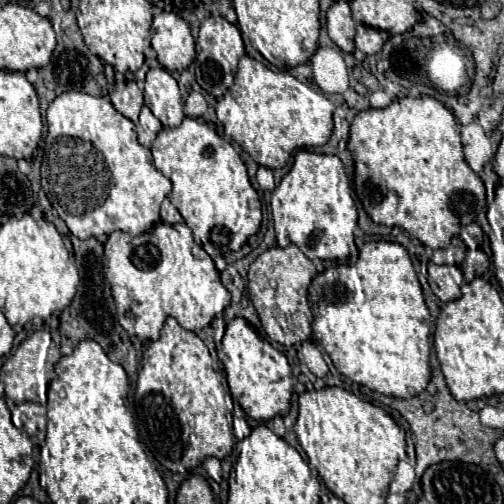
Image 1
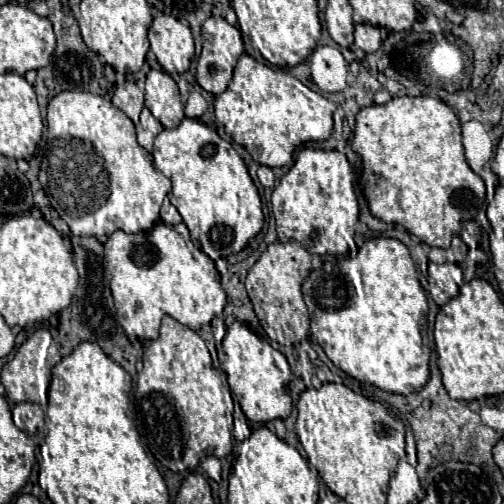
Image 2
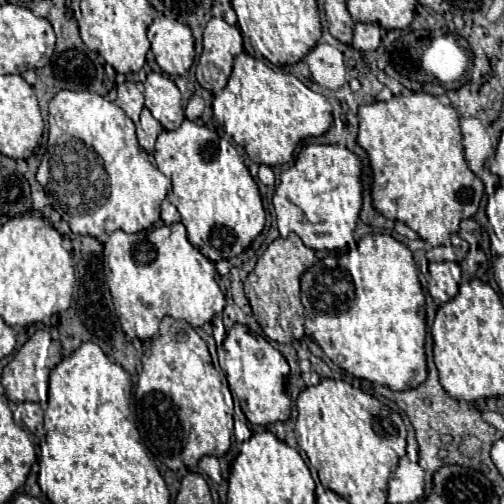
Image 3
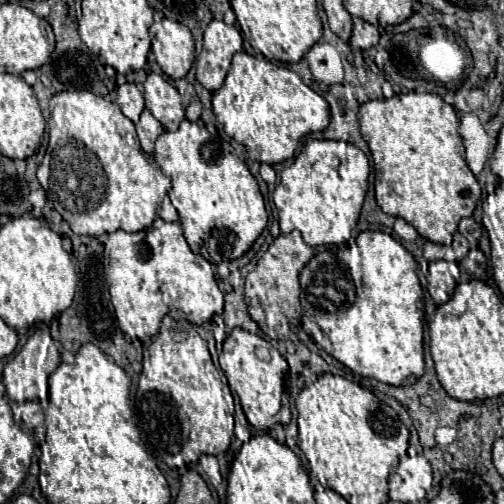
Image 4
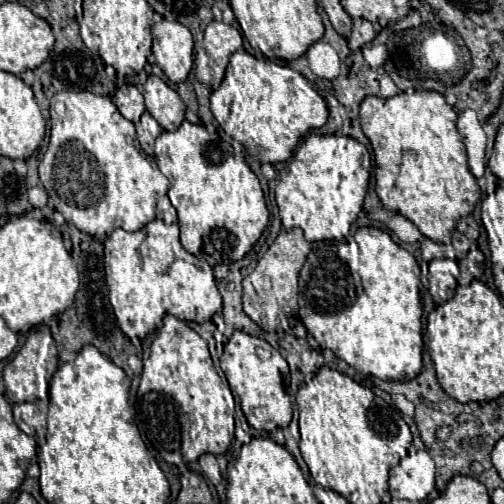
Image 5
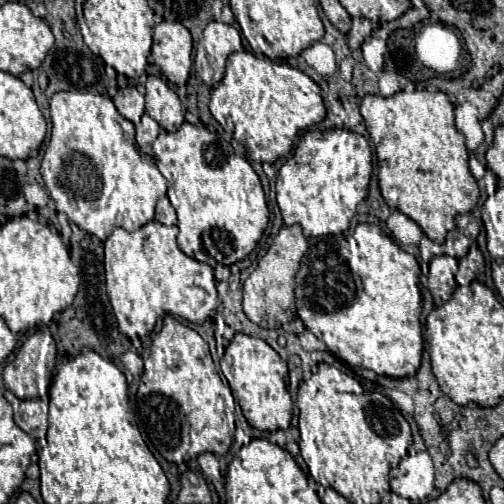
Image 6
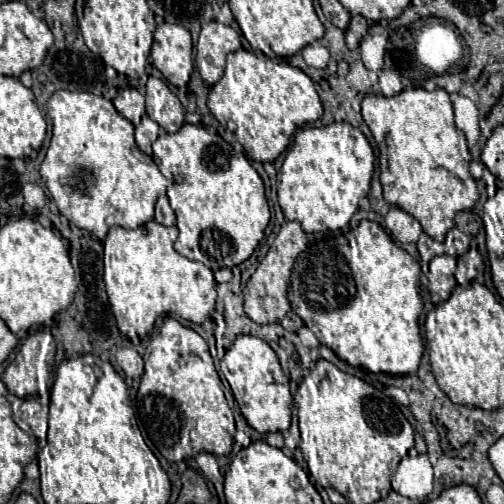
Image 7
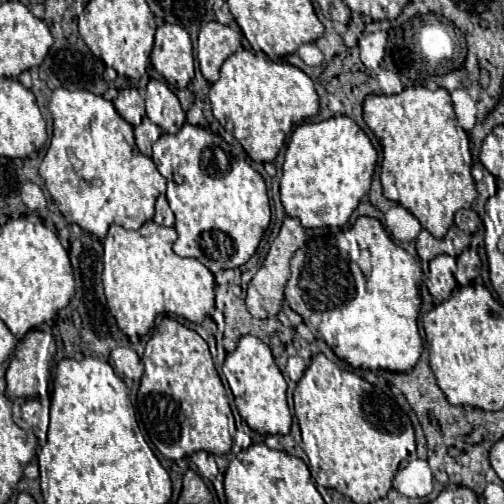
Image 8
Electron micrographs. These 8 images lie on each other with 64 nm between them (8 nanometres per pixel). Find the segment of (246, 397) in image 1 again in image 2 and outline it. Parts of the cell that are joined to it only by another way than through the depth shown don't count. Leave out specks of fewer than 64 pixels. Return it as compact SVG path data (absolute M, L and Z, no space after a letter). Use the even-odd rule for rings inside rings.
M234 322L222 340L222 352L220 364L222 370L228 376L230 390L240 402L242 412L250 422L266 424L270 420L286 420L292 412L292 398L288 394L288 382L292 378L290 366L278 350L274 350L264 338L256 336L246 324Z

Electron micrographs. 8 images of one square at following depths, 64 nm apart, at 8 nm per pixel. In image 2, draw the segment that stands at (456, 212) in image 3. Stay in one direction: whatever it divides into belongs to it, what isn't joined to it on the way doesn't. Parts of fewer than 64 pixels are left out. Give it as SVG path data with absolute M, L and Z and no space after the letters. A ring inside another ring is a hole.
M396 96L388 104L372 104L356 114L356 130L352 148L362 156L362 188L370 212L384 220L402 224L410 234L418 236L428 246L448 248L454 234L460 232L462 222L476 216L486 198L484 182L472 172L464 158L460 120L456 112L432 96Z

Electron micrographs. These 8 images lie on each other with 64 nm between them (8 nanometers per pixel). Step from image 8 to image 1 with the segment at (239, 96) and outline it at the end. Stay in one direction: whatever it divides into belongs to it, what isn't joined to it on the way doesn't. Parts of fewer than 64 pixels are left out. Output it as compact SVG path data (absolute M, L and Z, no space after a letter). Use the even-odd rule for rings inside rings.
M245 54L240 58L232 88L222 98L218 98L216 114L218 114L218 120L224 124L224 134L230 136L234 142L238 142L260 166L282 168L296 148L322 146L328 142L332 134L334 104L326 96L318 94L310 86L296 80L292 74L288 74L288 70L273 68L266 61L264 64Z

